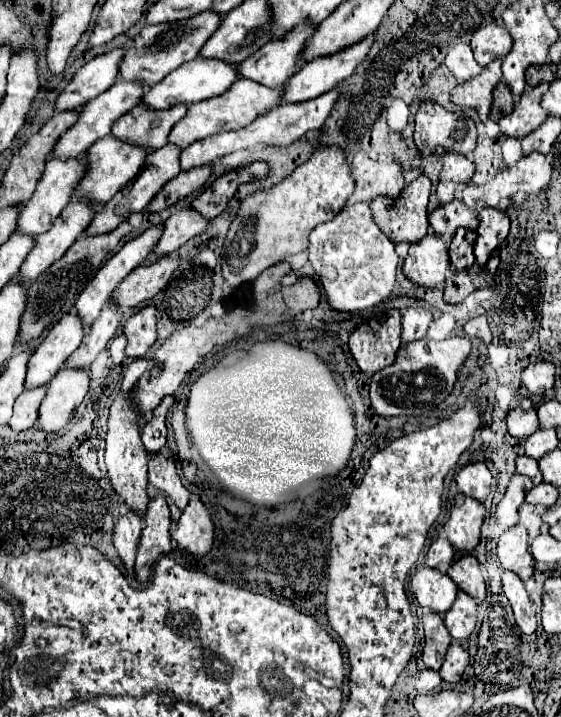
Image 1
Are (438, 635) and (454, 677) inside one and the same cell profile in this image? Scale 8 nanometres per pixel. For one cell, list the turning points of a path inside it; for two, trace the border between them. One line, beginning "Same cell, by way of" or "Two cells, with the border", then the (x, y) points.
Two cells, with the border (438, 671), (440, 670), (442, 663), (444, 662), (444, 657), (446, 656), (448, 647), (450, 647), (451, 645), (452, 639)

